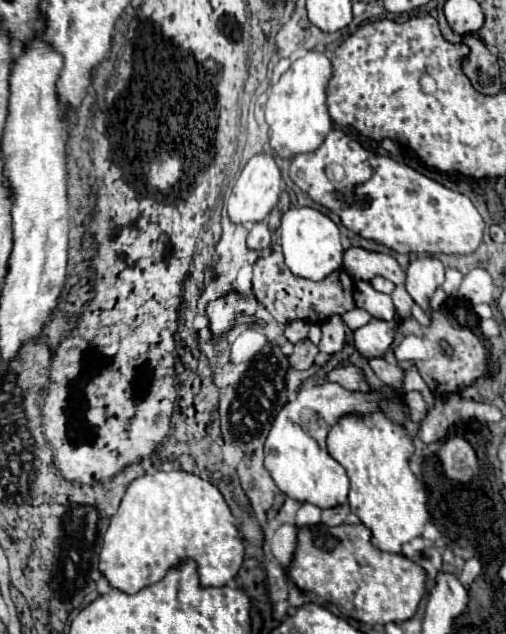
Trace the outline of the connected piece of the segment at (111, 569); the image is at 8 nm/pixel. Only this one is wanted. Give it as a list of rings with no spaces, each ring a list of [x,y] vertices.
[[[155,471],[135,479],[127,487],[127,493],[103,537],[103,549],[101,549],[101,561],[99,561],[101,573],[109,579],[109,583],[115,589],[121,589],[125,593],[137,593],[143,587],[149,587],[161,581],[165,573],[185,557],[191,557],[197,561],[199,581],[203,587],[221,587],[229,579],[233,579],[241,569],[243,541],[239,539],[235,517],[225,497],[213,483],[187,471],[169,471],[169,473]]]

